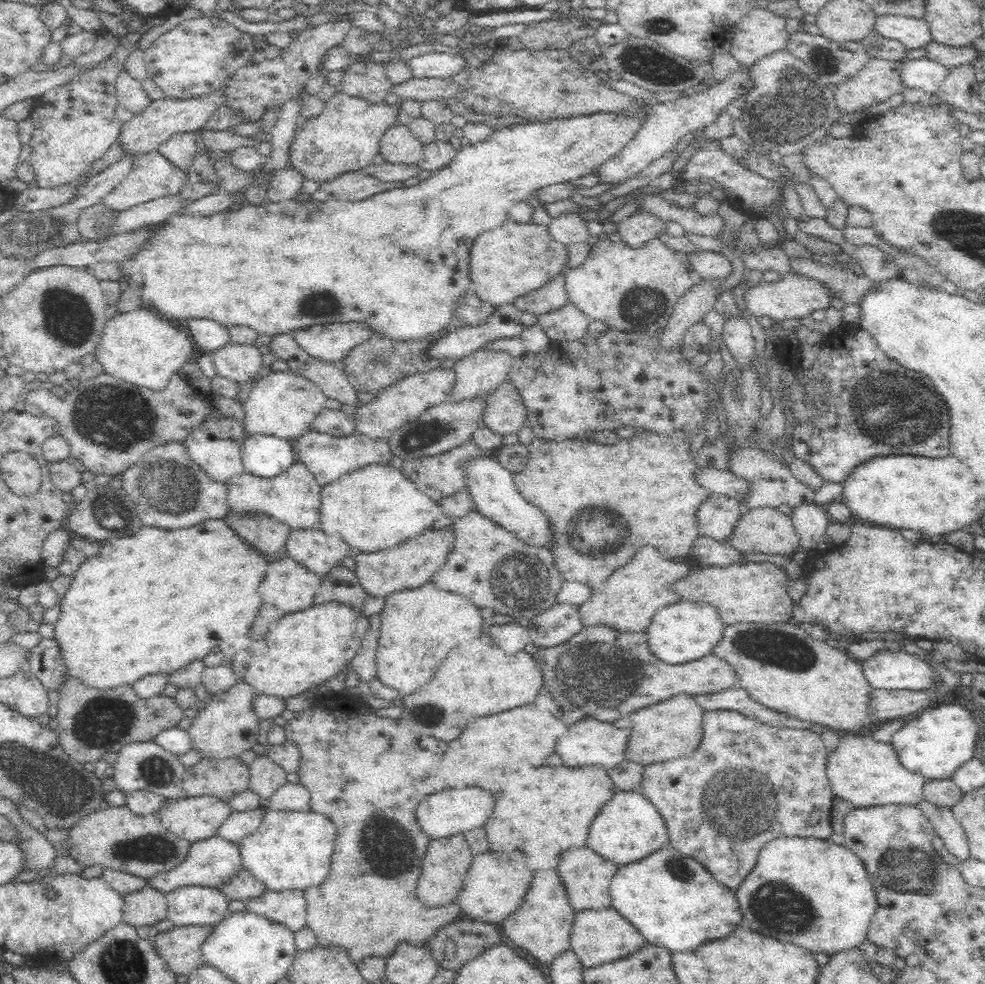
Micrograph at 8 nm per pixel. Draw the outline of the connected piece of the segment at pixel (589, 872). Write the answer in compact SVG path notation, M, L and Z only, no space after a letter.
M586 845L580 848L580 850L574 850L570 856L564 856L560 860L560 866L558 866L556 876L560 879L558 881L559 883L562 880L566 882L562 887L566 888L567 895L565 896L568 897L567 902L572 902L571 907L577 913L577 911L581 910L600 910L611 906L610 883L618 868L619 865L614 861L600 856L594 849Z

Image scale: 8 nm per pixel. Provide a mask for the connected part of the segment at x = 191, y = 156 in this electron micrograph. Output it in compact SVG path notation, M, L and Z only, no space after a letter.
M180 131L173 134L157 148L162 155L168 157L177 168L188 172L196 156L196 139L193 131Z

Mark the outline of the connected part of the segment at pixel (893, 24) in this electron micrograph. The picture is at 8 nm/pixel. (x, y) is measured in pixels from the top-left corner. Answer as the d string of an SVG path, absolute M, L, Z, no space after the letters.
M877 15L874 32L898 40L907 49L924 49L933 42L928 21L900 15Z

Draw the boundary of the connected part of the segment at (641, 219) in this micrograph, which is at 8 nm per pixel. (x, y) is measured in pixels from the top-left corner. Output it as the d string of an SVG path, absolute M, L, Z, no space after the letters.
M636 211L617 223L620 238L632 248L640 248L645 242L667 232L668 224L648 211Z

